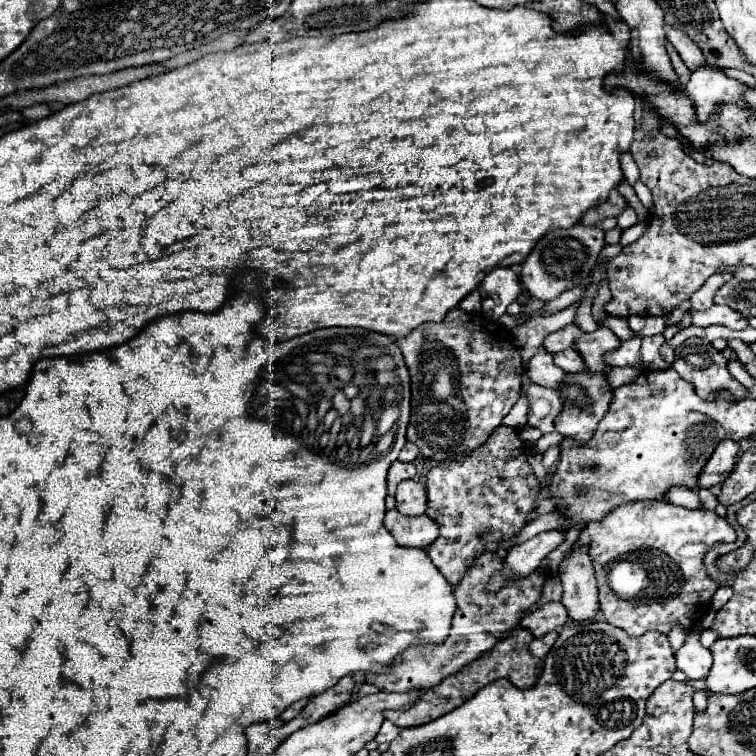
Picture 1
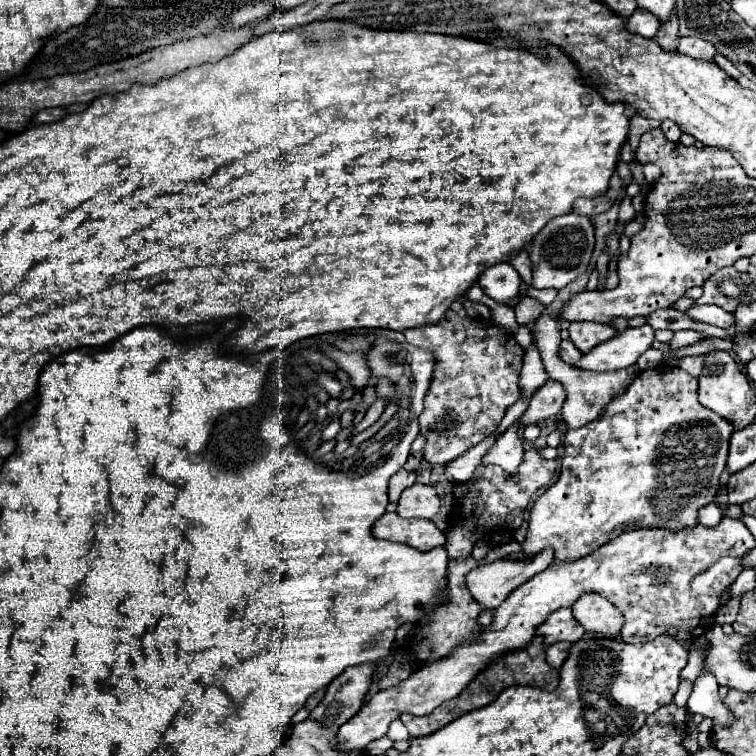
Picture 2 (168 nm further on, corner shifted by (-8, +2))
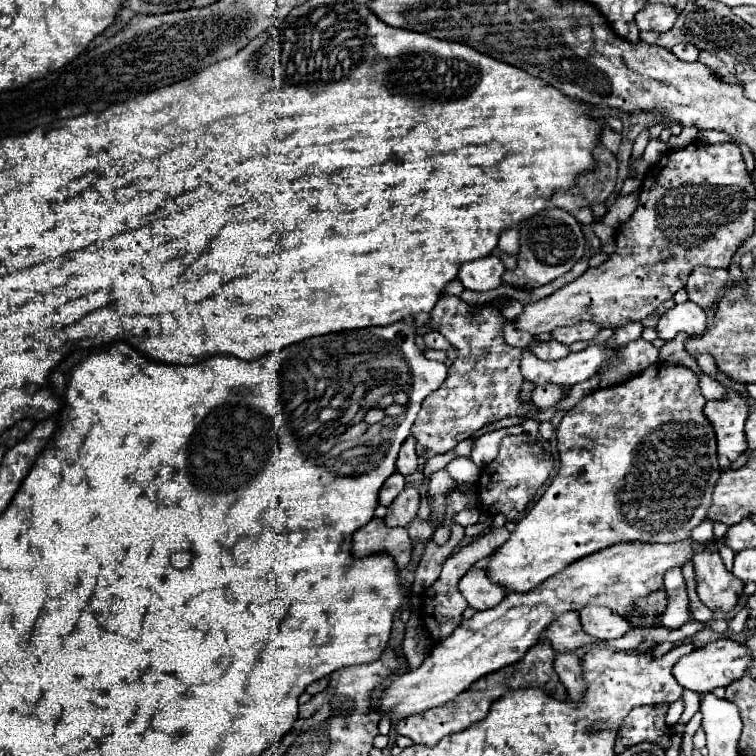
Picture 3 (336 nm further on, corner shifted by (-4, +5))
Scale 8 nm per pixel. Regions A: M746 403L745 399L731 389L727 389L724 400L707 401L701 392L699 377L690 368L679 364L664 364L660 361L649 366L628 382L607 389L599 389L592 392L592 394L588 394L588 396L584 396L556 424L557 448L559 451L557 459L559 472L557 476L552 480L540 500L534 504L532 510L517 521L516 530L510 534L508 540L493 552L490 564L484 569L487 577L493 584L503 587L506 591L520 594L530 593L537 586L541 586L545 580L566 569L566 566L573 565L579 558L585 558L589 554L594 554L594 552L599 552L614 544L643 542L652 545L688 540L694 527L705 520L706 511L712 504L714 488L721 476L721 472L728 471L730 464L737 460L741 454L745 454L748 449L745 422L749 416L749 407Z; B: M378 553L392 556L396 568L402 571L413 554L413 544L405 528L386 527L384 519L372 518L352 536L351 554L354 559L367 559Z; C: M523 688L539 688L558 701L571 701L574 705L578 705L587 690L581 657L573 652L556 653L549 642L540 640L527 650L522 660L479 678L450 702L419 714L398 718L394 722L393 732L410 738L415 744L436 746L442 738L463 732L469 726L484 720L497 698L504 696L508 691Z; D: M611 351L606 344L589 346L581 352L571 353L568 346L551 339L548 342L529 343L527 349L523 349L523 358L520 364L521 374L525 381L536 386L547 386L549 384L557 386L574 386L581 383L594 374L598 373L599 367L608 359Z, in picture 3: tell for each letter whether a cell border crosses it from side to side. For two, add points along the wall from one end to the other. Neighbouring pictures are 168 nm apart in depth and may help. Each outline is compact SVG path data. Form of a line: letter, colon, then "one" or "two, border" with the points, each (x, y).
A: two, border (706, 400), (703, 413), (713, 429), (716, 440), (717, 460), (721, 471)
B: one
C: two, border (557, 653), (554, 656), (553, 670), (567, 691), (569, 700)
D: two, border (527, 349), (544, 360), (557, 359), (571, 353)

